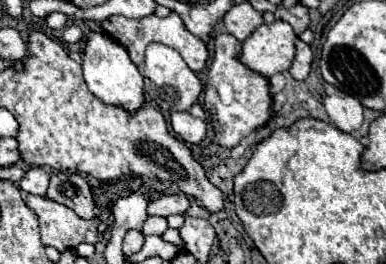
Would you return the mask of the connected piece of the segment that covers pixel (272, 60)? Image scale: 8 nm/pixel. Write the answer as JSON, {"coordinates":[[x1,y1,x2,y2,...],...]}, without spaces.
{"coordinates":[[275,20,273,24,261,24,245,42,241,60,251,70,273,76,277,72,289,70,295,58,295,32,283,22]]}

